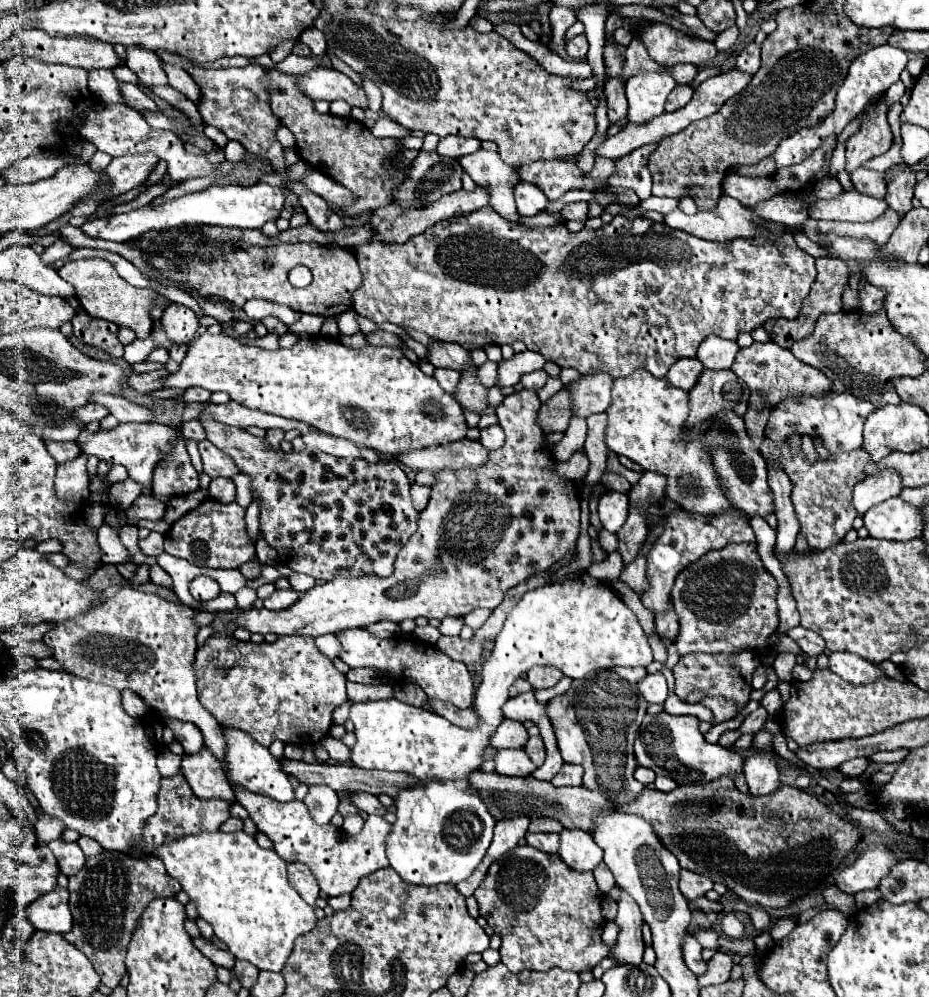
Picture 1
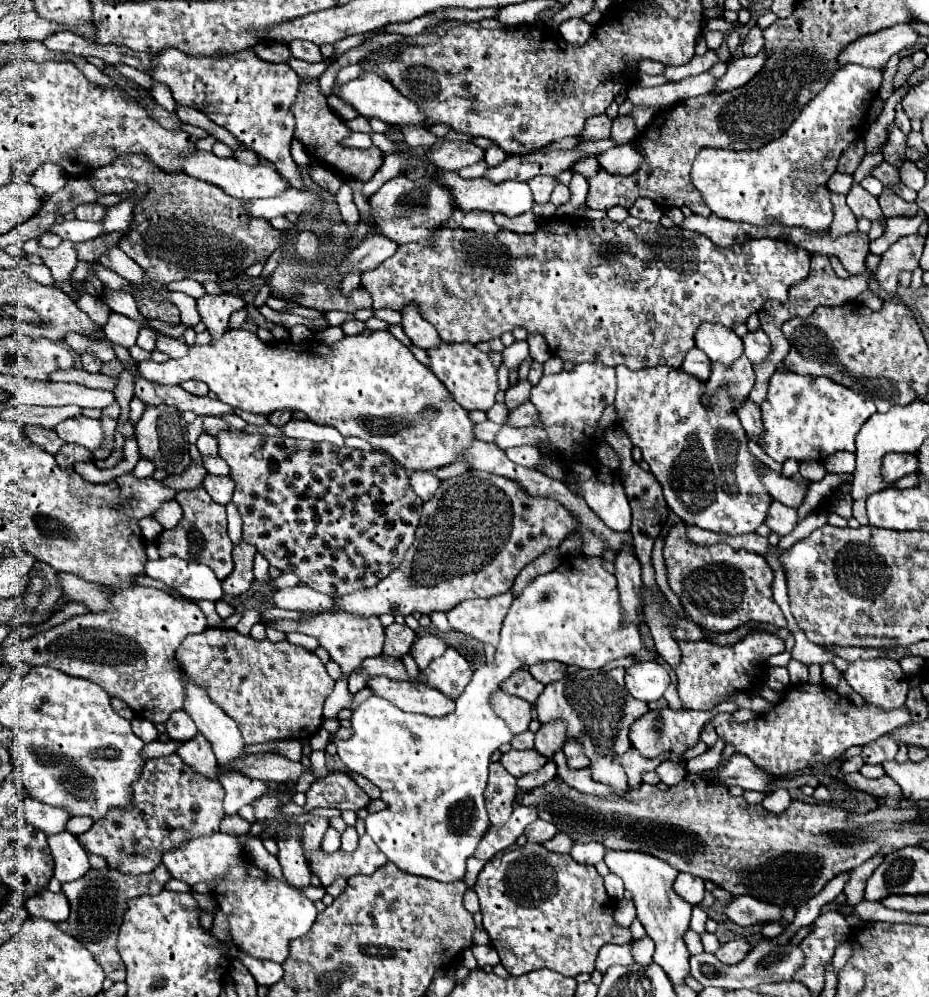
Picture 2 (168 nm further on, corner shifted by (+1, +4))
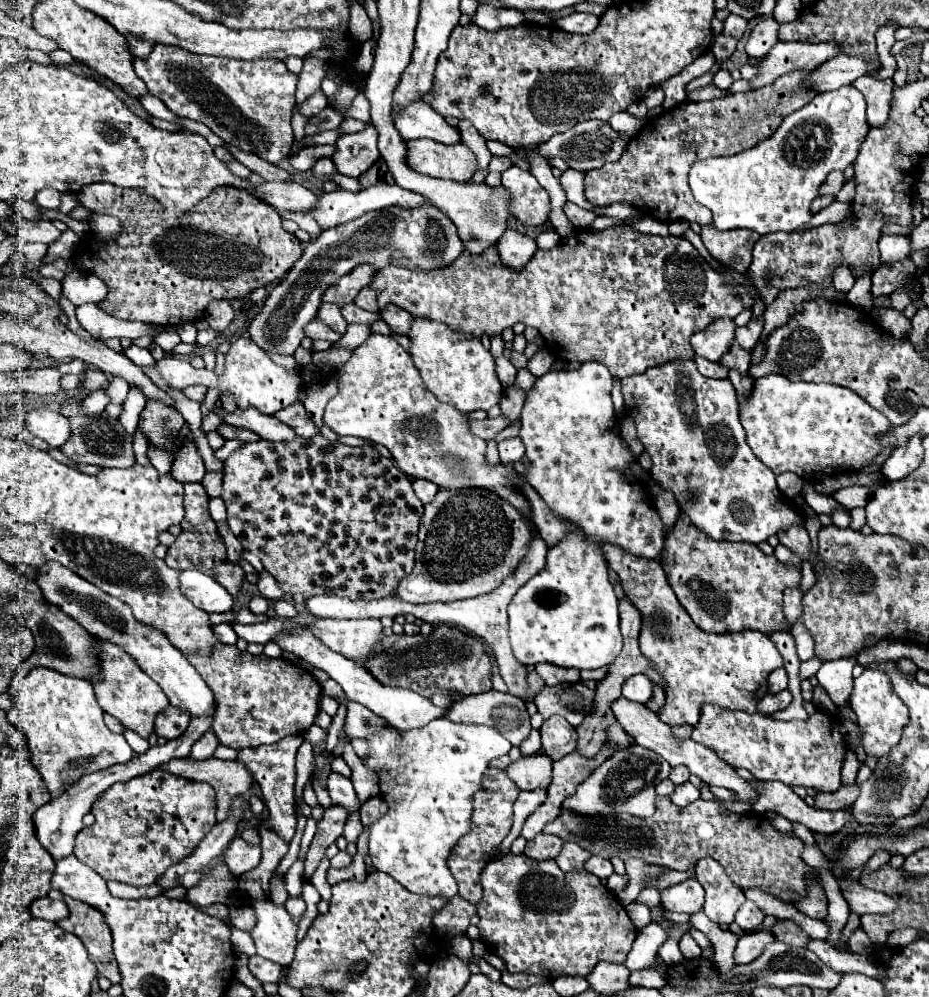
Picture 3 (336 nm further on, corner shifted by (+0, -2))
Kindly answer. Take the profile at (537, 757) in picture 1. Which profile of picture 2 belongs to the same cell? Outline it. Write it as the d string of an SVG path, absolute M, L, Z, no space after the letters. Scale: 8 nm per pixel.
M564 722L542 724L540 730L536 732L534 750L538 750L546 758L552 758L554 752L564 746L564 742L566 742L566 738L564 738Z

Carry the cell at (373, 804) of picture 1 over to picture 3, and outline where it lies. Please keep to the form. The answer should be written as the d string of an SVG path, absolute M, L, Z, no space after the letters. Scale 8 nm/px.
M331 772L329 774L329 780L327 780L327 790L329 790L329 796L333 800L333 804L341 804L345 806L349 812L355 812L359 808L359 802L357 802L357 794L353 790L353 782L337 772Z

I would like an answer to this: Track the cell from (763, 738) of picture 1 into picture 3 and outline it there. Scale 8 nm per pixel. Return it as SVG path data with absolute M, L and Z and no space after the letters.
M701 706L699 722L693 726L691 740L713 748L733 768L749 770L757 780L781 780L817 792L837 792L841 766L847 750L845 736L839 732L839 718L831 714L811 714L809 720L781 722L763 714L745 714L721 706Z

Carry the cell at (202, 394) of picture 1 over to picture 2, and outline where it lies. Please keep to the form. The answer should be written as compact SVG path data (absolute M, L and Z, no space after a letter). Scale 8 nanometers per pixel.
M188 380L182 384L182 388L190 394L196 394L196 396L208 396L208 386L204 382L198 382L198 380Z

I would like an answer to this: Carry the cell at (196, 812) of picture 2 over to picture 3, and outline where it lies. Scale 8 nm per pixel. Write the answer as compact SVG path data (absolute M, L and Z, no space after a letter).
M151 770L129 782L117 782L105 794L97 796L91 806L95 822L77 834L75 856L95 870L103 880L117 880L129 886L149 886L153 884L169 866L187 858L201 838L215 826L215 790L209 784L189 782L187 778L173 776L163 770Z

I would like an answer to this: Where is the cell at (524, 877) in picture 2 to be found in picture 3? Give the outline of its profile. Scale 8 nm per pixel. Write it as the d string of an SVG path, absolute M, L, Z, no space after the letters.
M507 854L501 860L491 860L481 872L483 898L477 904L477 916L481 918L479 938L489 952L503 958L509 972L539 974L545 978L559 976L587 976L593 966L601 960L623 964L637 936L637 928L627 916L623 904L605 886L601 890L601 880L587 870L563 872L555 860L537 862L527 856Z

